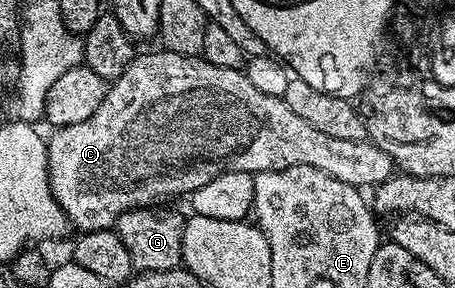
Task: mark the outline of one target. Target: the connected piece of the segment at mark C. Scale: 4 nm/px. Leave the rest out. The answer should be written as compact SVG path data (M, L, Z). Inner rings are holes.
M165 51L157 52L139 52L134 56L130 66L115 81L109 82L104 95L104 103L100 103L100 107L96 107L96 111L92 111L92 115L88 119L84 119L84 123L60 125L53 130L54 134L49 134L46 142L46 155L48 157L48 179L52 187L52 195L56 199L56 203L60 203L67 222L73 228L75 225L78 231L91 233L97 229L109 229L117 222L118 216L121 213L127 213L129 209L153 206L155 204L153 201L158 201L161 197L178 197L181 193L185 193L185 195L194 194L198 188L203 187L212 179L216 179L216 175L228 171L244 171L257 175L274 170L282 171L291 165L307 165L340 179L340 183L348 183L355 187L363 187L362 185L373 187L384 183L389 177L395 175L394 160L384 151L380 151L380 147L376 147L373 141L369 139L364 141L332 139L332 135L324 135L324 131L316 131L316 127L312 127L312 123L300 119L300 115L296 115L296 111L292 111L292 107L288 107L285 99L265 94L259 88L254 87L241 68L216 67L216 63L208 63L205 57L201 55L185 57Z

